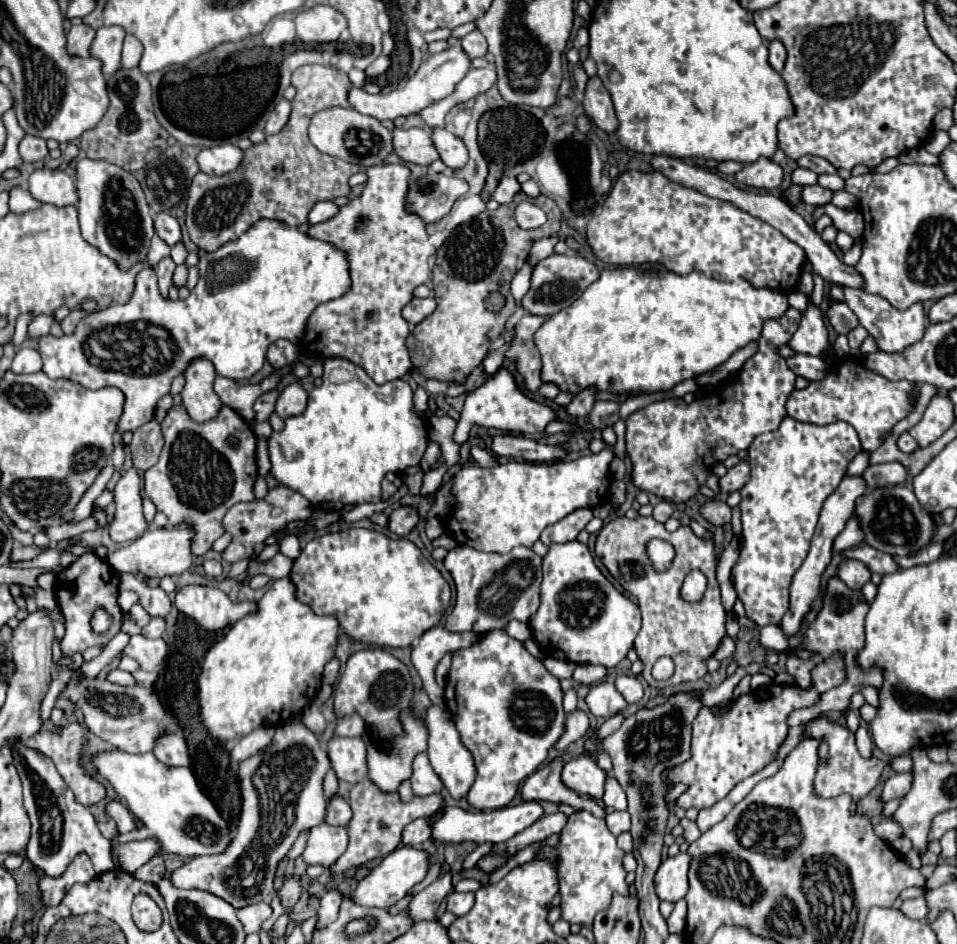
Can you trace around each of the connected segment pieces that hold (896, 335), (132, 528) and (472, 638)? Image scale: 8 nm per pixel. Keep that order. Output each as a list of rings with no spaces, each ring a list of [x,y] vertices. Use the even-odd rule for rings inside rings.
[[[844,288],[846,304],[848,308],[858,316],[860,324],[876,338],[876,344],[884,352],[902,352],[906,346],[918,342],[924,336],[926,330],[926,316],[924,316],[924,304],[916,302],[908,310],[896,310],[888,300],[880,296],[872,296],[860,288]]]
[[[130,468],[122,474],[114,488],[116,516],[112,520],[110,538],[114,542],[130,542],[148,530],[148,524],[142,514],[142,482],[136,468]]]
[[[436,626],[428,632],[424,632],[418,642],[412,648],[412,666],[416,668],[416,672],[420,674],[420,680],[424,684],[424,690],[428,692],[430,700],[434,704],[444,704],[440,686],[434,680],[434,672],[436,666],[440,662],[440,658],[446,652],[454,652],[460,648],[468,648],[478,640],[478,634],[474,632],[448,632],[442,626]]]

